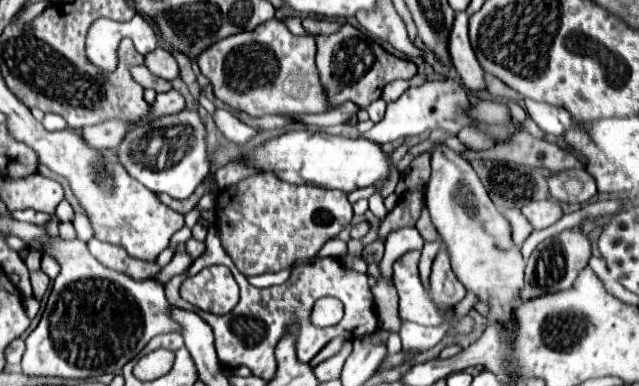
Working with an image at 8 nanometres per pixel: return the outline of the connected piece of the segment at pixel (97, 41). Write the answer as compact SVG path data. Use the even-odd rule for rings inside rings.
M134 16L130 22L114 22L108 18L98 18L86 36L86 58L90 64L104 72L114 72L118 64L118 46L122 38L134 38L146 34L146 54L158 46L158 36L150 22Z

